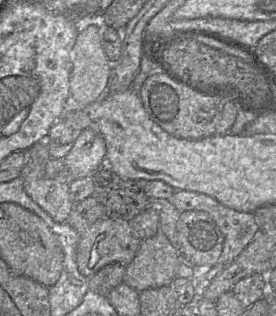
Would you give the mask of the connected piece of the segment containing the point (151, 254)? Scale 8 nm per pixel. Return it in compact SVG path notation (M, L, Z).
M162 231L141 241L123 282L138 292L171 284L182 257Z

